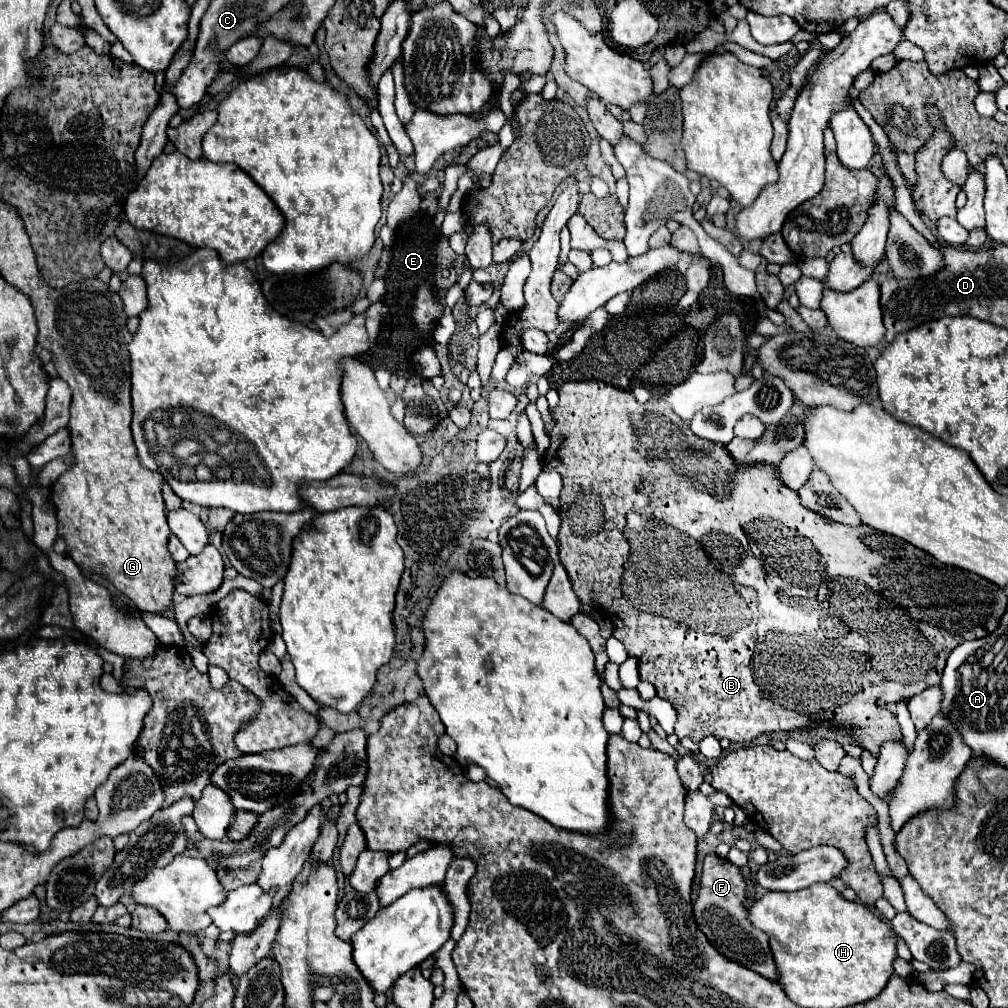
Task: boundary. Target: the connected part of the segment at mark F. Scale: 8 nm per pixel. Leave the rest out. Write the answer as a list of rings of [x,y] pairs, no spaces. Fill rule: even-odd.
[[[707,855],[703,859],[703,873],[701,873],[701,883],[699,883],[699,893],[693,903],[693,915],[697,927],[707,935],[709,943],[725,955],[729,961],[735,961],[767,979],[777,981],[779,979],[779,969],[775,965],[771,947],[769,947],[769,937],[767,933],[759,931],[751,921],[749,921],[749,911],[743,905],[745,901],[745,879],[741,875],[741,869],[735,867],[731,861],[719,857],[719,855]]]

